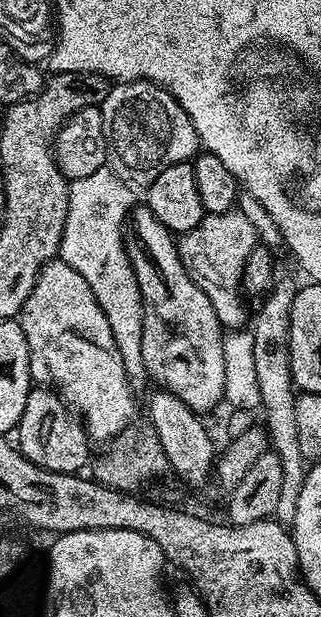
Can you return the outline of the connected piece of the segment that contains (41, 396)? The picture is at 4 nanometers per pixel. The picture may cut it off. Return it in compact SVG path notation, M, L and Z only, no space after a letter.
M38 385L28 393L24 413L16 428L17 435L16 446L22 455L44 470L73 475L81 472L86 462L91 462L92 440L86 434L86 424L71 410L66 400L49 386Z

